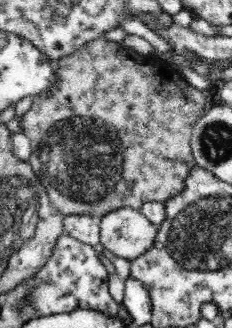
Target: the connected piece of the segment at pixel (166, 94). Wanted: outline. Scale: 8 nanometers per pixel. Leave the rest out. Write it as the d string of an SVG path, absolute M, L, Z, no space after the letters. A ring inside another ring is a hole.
M103 37L91 40L86 45L74 50L73 53L61 57L54 66L54 78L57 79L54 80L50 87L43 90L41 94L34 96L31 109L20 117L18 126L20 127L20 132L29 137L31 141L32 155L29 163L33 166L41 184L47 189L53 206L63 216L83 214L91 217L102 217L121 207L133 207L140 210L146 202L159 201L165 203L167 199L175 198L183 190L185 178L196 166L190 149L192 128L197 122L197 118L203 114L205 102L212 101L210 91L202 91L190 86L173 67L169 67L159 59L154 59L149 54L139 54L121 43L109 42Z

